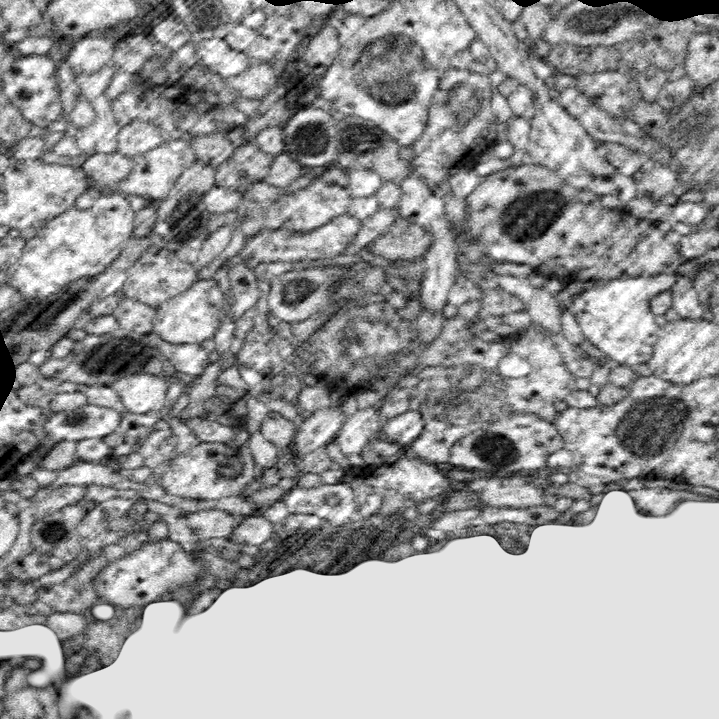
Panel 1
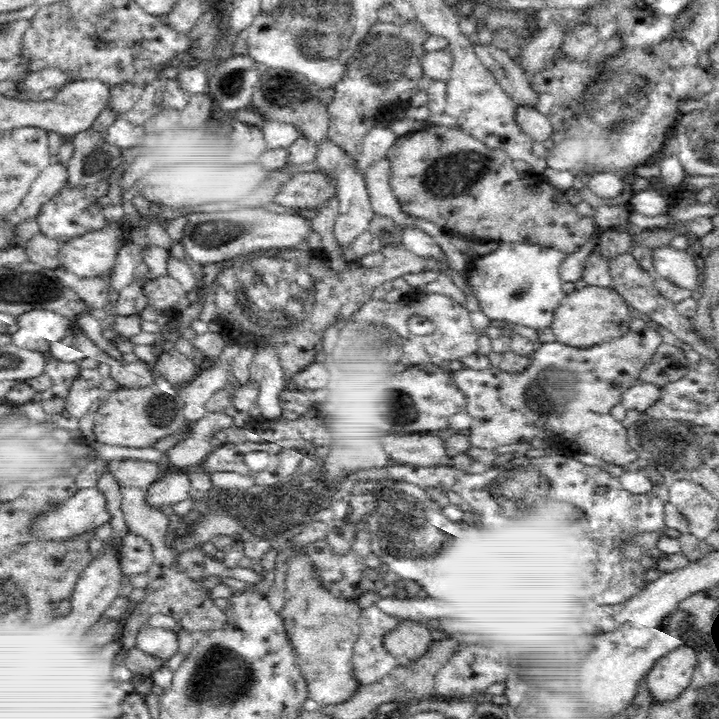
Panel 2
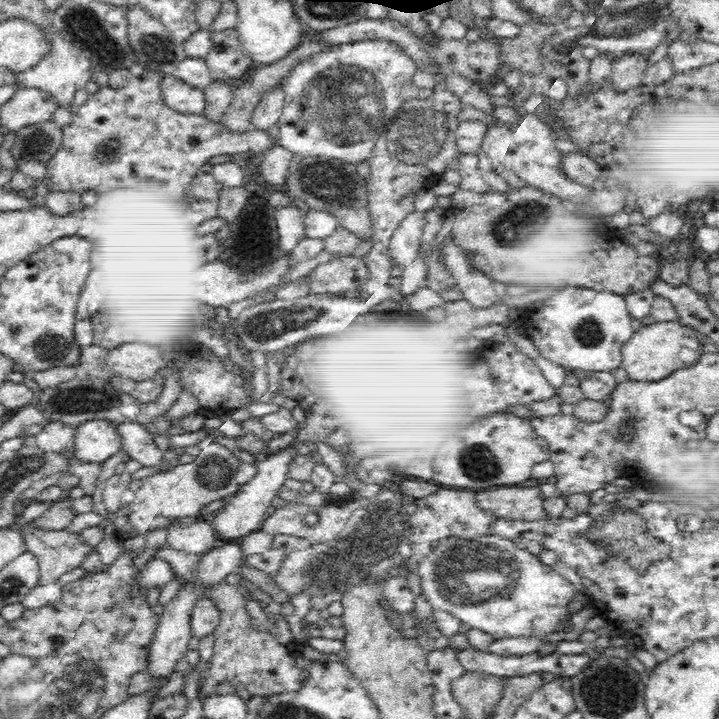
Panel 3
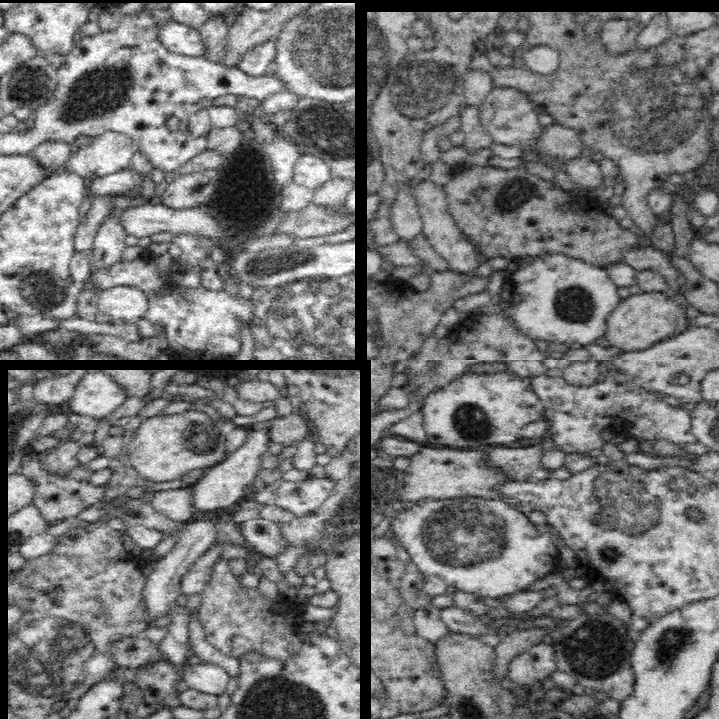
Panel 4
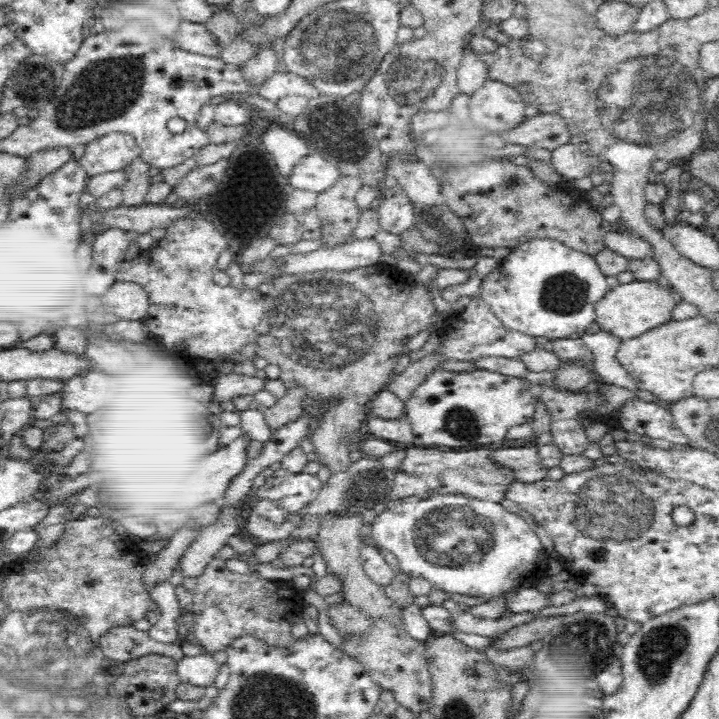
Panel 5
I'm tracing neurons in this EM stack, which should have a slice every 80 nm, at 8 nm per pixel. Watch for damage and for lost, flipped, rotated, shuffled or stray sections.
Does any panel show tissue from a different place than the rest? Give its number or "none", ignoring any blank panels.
none

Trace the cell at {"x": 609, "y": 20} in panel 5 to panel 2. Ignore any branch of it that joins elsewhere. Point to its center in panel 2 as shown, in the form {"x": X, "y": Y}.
{"x": 577, "y": 45}

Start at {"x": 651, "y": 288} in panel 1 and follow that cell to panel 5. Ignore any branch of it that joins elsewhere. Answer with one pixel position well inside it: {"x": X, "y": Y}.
{"x": 541, "y": 289}

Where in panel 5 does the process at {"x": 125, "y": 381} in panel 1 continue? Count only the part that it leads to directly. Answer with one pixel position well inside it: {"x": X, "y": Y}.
{"x": 87, "y": 394}

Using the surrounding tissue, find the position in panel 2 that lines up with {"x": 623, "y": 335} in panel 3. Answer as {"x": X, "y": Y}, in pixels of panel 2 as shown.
{"x": 554, "y": 295}

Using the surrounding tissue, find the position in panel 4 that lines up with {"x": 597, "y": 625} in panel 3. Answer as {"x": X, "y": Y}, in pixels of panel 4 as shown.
{"x": 586, "y": 585}

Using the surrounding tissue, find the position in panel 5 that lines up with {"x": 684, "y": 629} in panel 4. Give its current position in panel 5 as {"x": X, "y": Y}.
{"x": 673, "y": 629}

